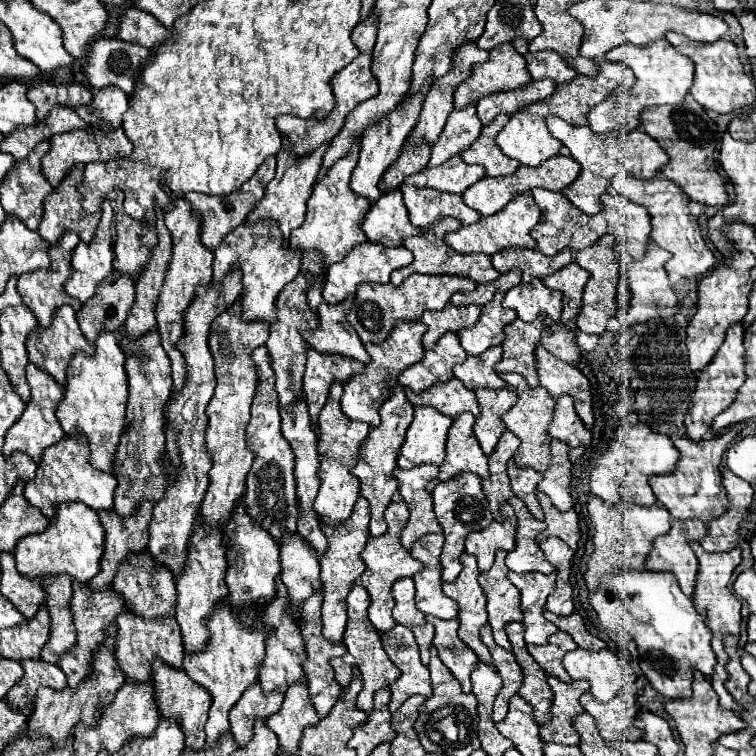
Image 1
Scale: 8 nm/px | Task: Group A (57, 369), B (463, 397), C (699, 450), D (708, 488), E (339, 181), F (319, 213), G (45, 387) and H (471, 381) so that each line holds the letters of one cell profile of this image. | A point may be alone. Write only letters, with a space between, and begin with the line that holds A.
A
B
C D
E F
G
H

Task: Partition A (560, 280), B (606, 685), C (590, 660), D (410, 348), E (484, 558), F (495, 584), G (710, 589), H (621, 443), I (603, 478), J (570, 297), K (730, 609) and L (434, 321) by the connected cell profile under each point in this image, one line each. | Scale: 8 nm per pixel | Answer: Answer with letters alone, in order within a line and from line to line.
A J
B C
D
E
F
G K
H I
L

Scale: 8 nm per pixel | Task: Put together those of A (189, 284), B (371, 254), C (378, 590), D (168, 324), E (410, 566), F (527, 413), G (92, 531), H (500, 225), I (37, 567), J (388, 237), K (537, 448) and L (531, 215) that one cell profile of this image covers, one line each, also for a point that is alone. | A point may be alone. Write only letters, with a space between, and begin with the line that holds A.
A D
B
C E
F K
G I
H L
J

